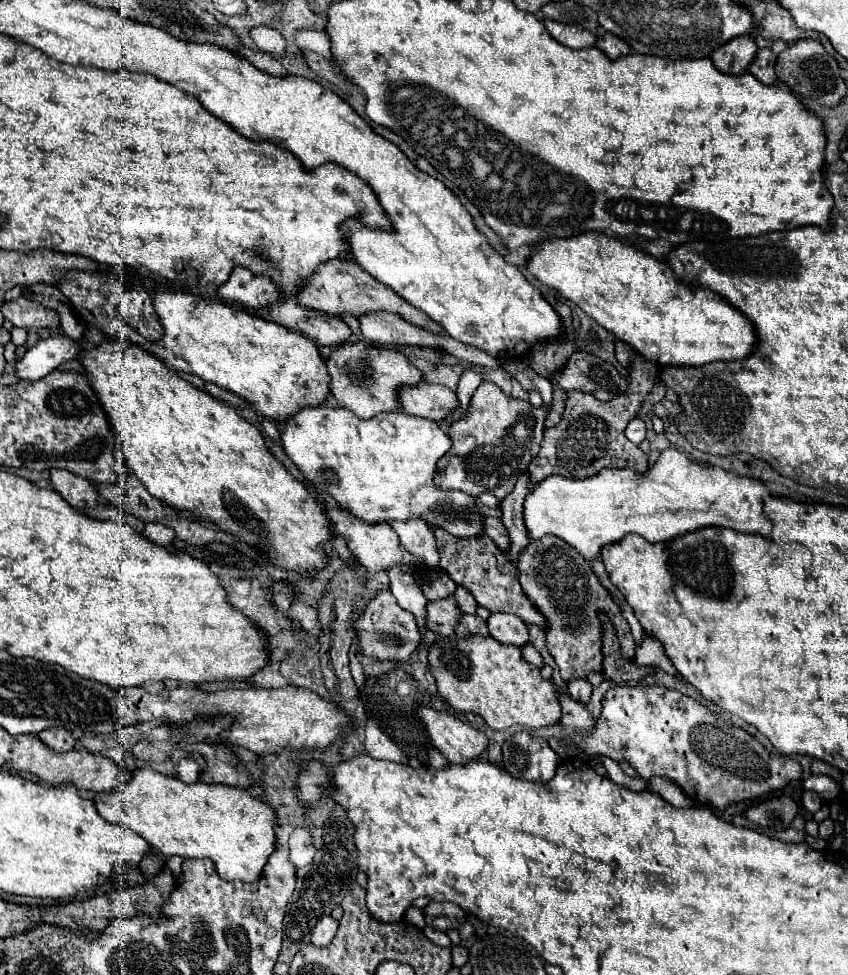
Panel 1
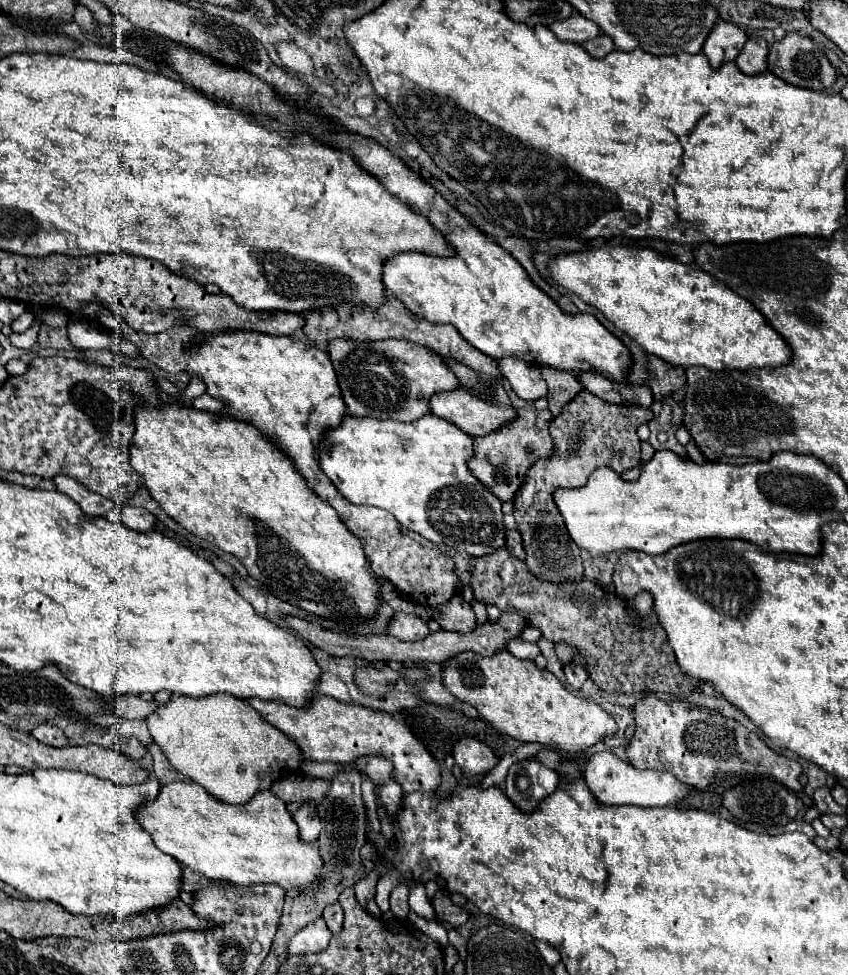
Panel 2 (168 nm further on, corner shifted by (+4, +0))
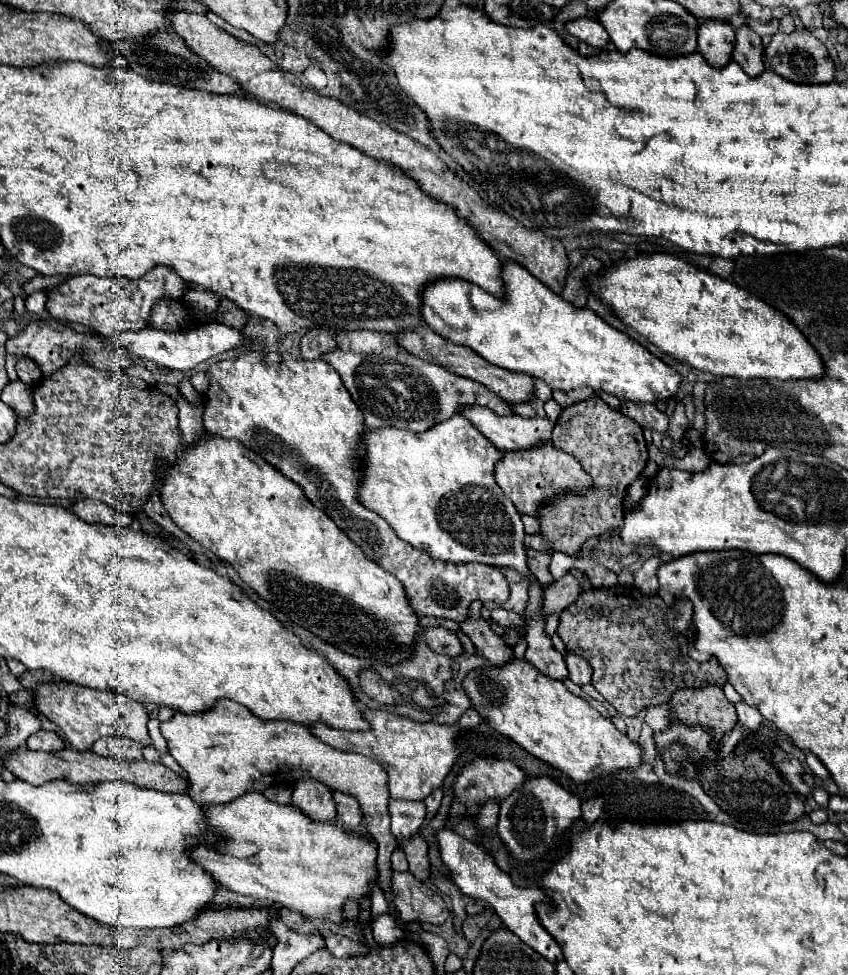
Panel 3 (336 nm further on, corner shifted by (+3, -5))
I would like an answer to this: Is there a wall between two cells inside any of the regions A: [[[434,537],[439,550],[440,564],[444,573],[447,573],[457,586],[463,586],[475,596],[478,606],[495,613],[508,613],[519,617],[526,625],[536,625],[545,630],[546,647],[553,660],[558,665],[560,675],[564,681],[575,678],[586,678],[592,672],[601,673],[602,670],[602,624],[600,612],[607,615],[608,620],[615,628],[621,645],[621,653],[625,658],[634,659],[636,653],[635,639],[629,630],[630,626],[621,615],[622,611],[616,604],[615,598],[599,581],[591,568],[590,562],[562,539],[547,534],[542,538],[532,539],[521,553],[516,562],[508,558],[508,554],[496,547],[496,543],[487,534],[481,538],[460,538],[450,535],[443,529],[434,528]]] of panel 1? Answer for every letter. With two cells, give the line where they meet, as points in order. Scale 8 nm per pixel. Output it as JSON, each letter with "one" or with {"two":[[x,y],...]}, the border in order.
{"A":{"two":[[516,562],[521,590],[545,618],[547,623],[545,630]]}}

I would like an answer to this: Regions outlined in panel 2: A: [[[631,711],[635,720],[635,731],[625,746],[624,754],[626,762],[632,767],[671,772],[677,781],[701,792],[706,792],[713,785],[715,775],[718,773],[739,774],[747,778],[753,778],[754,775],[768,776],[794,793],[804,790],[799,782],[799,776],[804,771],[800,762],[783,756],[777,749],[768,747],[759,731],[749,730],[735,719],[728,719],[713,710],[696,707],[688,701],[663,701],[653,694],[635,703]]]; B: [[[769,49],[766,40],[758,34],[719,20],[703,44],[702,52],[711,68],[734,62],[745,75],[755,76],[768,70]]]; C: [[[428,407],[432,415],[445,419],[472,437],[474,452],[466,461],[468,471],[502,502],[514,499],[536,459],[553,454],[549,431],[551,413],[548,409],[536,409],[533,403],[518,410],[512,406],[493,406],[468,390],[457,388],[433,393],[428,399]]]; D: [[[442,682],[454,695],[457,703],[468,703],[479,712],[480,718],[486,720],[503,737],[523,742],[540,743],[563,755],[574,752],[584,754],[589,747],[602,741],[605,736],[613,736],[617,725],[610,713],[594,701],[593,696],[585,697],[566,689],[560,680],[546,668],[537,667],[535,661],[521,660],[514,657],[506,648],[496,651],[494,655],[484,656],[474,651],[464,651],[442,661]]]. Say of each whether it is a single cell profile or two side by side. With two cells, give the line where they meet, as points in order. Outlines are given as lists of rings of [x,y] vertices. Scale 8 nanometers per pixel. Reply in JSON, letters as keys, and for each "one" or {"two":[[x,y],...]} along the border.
{"A":"one","B":{"two":[[749,33],[746,43],[734,59],[734,62]]},"C":{"two":[[516,410],[508,420],[493,430],[486,434],[472,437]]},"D":"one"}

